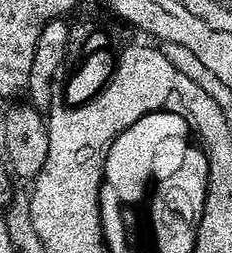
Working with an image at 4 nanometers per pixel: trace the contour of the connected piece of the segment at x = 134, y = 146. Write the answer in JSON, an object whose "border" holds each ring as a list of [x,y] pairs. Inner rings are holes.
{"border":[[[157,110],[146,113],[121,132],[113,140],[108,149],[105,160],[104,173],[109,174],[111,183],[121,191],[125,199],[130,199],[135,205],[135,197],[141,200],[146,198],[150,190],[154,169],[154,153],[165,138],[190,134],[191,125],[188,118],[178,110]]]}

